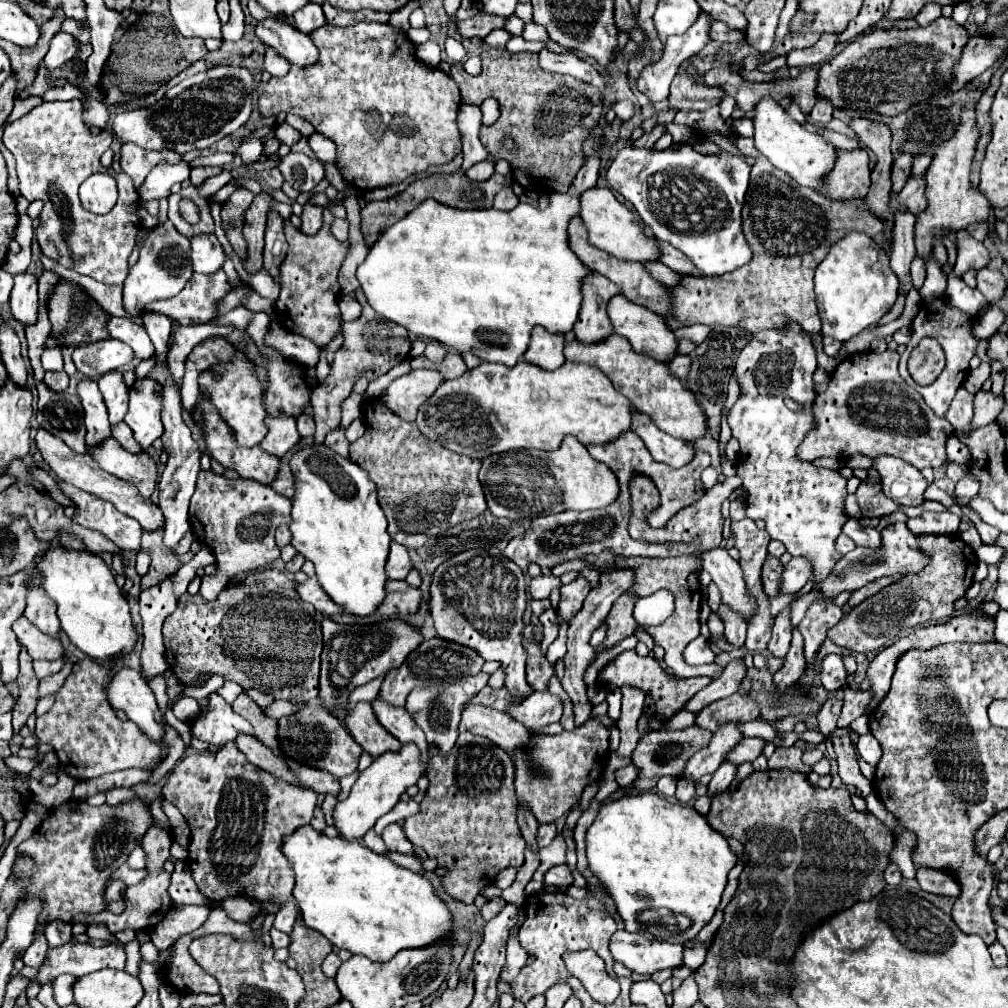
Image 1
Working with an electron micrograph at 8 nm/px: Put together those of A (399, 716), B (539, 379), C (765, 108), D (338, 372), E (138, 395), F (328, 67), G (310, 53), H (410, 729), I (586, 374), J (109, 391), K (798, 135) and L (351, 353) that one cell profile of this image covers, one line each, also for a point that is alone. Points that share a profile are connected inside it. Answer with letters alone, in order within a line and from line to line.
A H
B I
C K
D L
E
F
G
J

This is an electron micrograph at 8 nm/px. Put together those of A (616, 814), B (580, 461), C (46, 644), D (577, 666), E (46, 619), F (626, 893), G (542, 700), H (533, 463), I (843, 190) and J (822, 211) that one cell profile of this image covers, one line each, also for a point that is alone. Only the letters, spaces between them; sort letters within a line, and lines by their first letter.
A F
B H
C
D
E
G
I
J

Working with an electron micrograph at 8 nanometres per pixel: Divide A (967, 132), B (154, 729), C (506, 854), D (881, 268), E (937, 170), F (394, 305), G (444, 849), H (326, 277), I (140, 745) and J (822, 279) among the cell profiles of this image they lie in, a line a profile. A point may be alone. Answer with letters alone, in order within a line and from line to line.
A E
B
C G
D J
F
H
I

